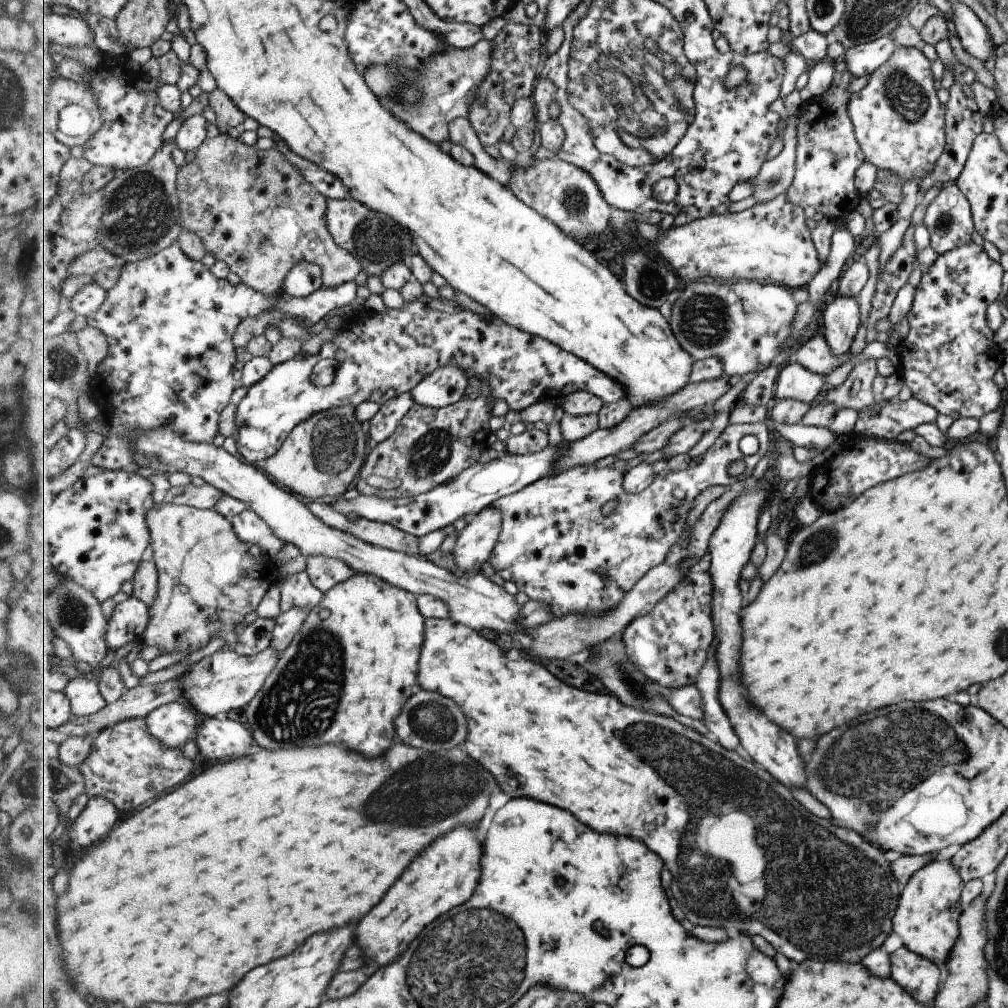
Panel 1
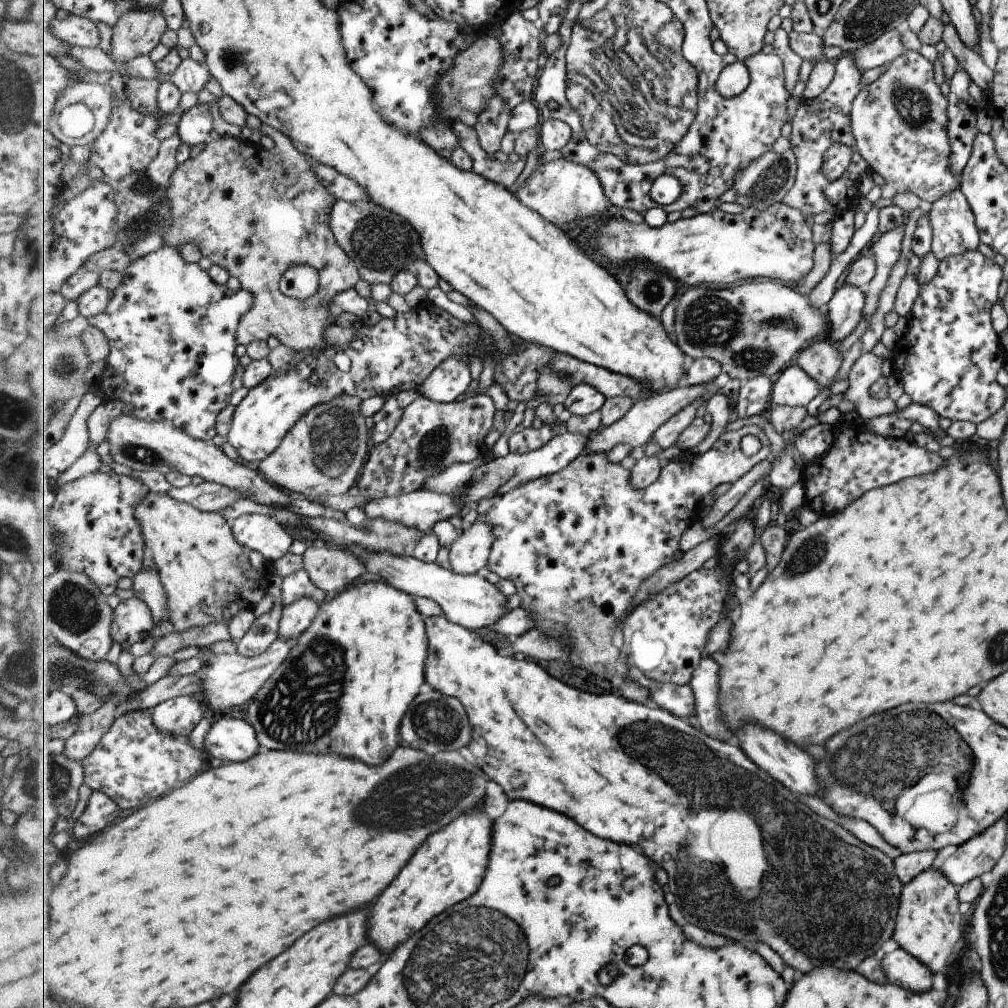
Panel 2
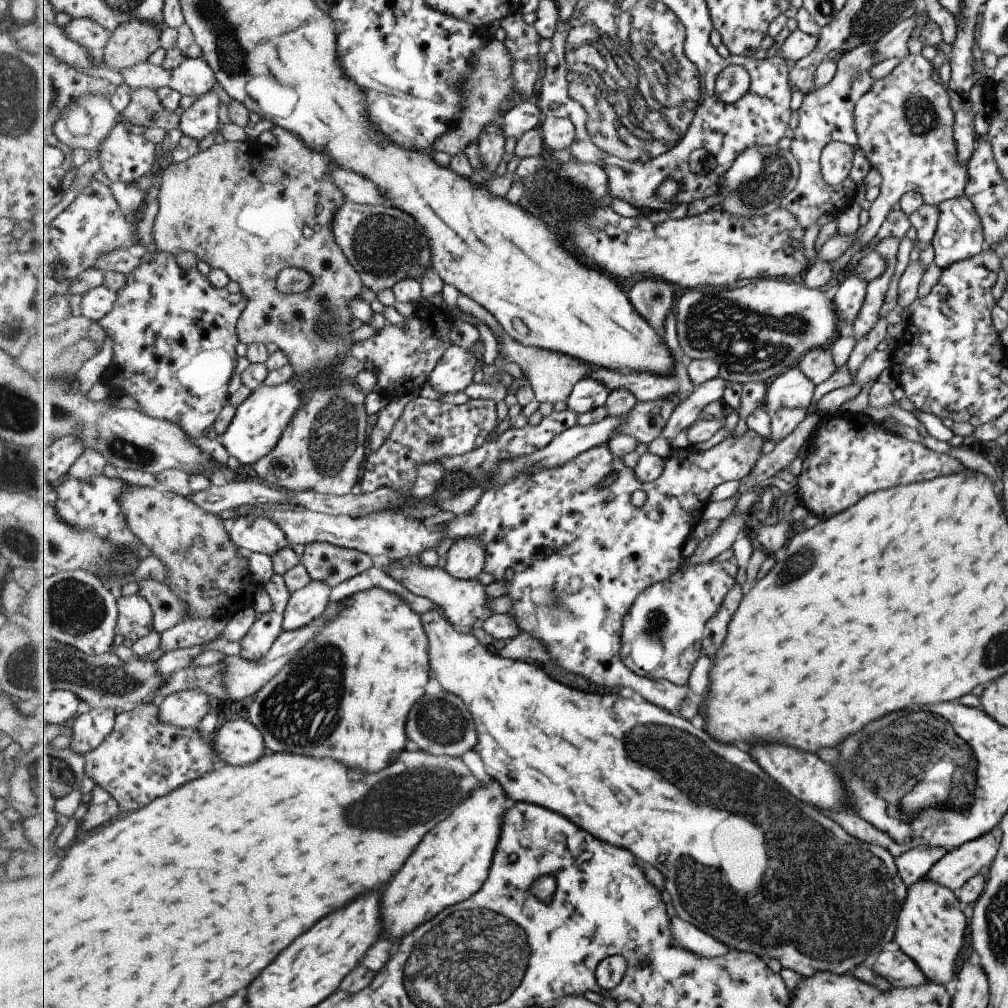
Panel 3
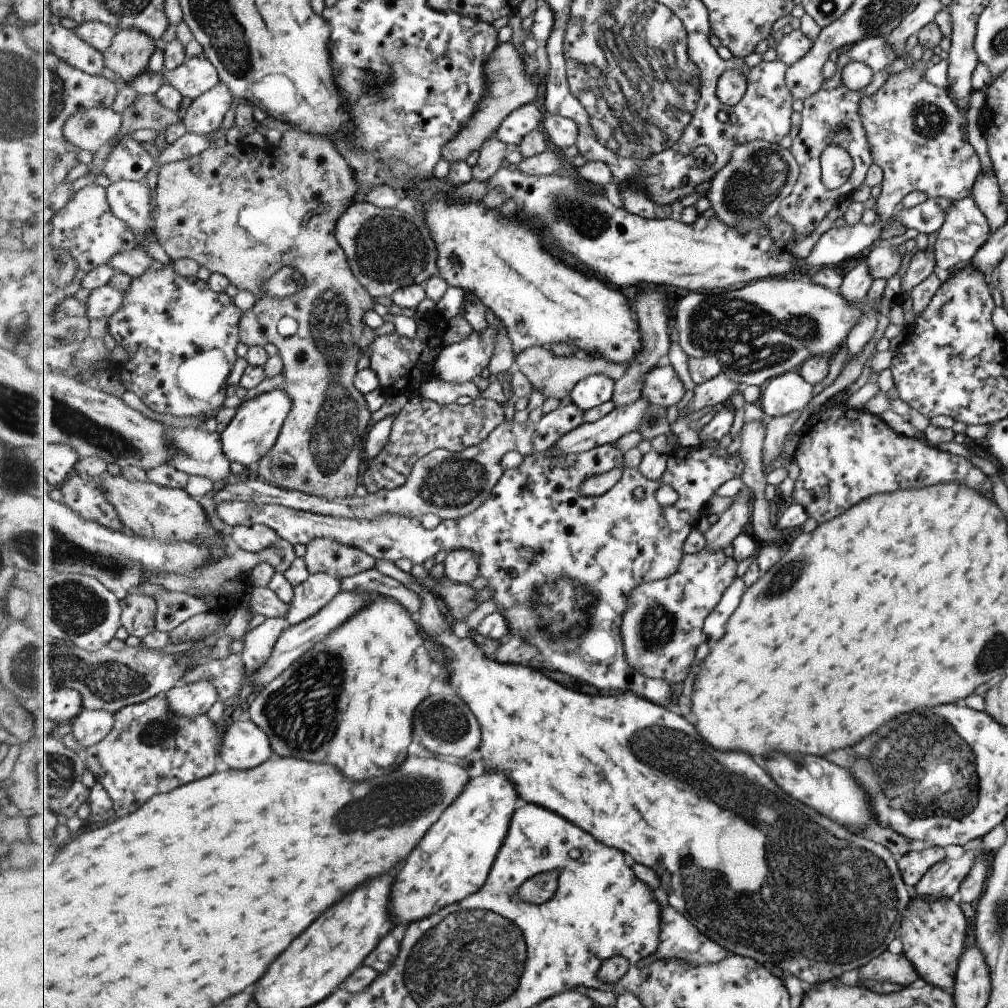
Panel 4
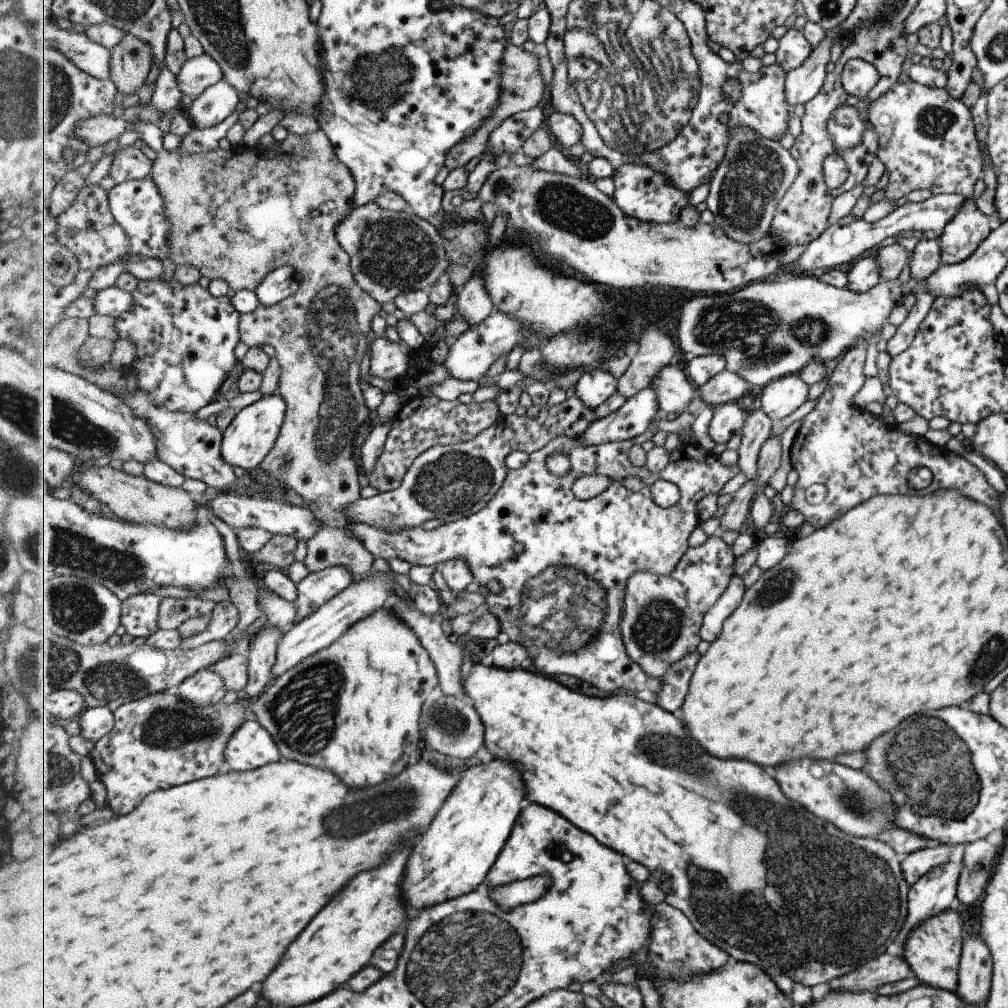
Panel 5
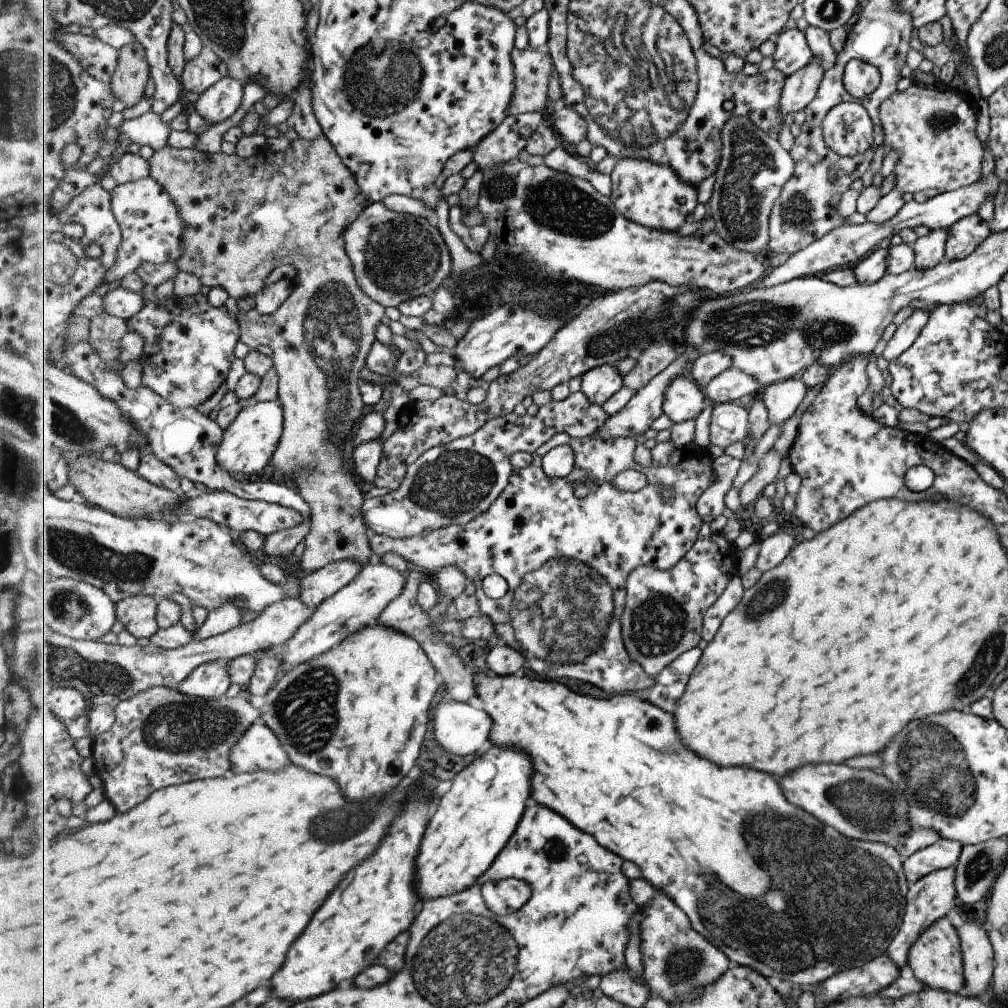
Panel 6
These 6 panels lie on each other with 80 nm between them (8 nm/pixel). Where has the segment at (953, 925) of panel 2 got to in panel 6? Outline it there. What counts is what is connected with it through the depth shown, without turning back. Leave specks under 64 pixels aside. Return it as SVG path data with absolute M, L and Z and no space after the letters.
M942 917L931 924L927 930L919 934L919 938L911 944L907 954L906 966L913 977L921 982L921 985L929 989L956 993L967 996L967 992L961 992L963 988L963 960L960 950L959 938L956 930Z

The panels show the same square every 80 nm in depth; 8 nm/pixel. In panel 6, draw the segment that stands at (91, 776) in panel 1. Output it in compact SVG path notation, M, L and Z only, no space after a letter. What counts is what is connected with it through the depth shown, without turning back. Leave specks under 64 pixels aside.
M167 687L149 688L149 690L139 692L137 696L133 696L133 698L121 702L121 704L116 707L116 714L117 720L114 728L111 728L106 734L101 734L101 737L94 738L92 759L95 762L95 775L99 775L103 782L106 799L116 807L118 813L127 813L129 810L133 811L133 808L136 808L139 804L148 800L149 796L169 786L181 785L197 780L223 778L230 775L232 773L231 752L233 752L233 748L237 746L237 742L241 740L241 736L245 736L245 732L248 732L249 728L251 728L257 720L261 719L261 710L255 708L255 706L251 704L249 696L243 692L240 692L235 698L221 696L221 698L211 698L211 700L207 700L207 698L183 694L183 692L177 688Z

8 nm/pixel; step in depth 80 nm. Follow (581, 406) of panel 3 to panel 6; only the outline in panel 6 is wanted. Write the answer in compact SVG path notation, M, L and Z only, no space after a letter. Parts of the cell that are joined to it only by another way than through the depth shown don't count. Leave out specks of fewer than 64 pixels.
M615 365L593 368L582 376L582 391L593 404L605 405L624 388L624 376Z

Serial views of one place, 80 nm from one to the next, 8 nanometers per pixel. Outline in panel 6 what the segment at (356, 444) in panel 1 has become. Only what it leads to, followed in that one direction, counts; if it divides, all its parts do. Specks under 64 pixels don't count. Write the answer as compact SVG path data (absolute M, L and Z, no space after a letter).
M323 134L313 141L301 139L291 141L285 152L273 152L269 148L261 149L253 158L245 159L239 158L235 154L227 156L223 152L209 154L209 152L201 152L201 150L196 149L191 150L189 148L183 149L165 146L165 148L161 148L161 150L153 153L149 159L149 164L151 164L150 177L155 178L171 194L173 202L177 204L179 216L185 222L185 244L183 244L185 246L185 252L183 252L183 256L176 262L180 271L195 274L201 280L201 284L209 287L210 290L220 286L227 290L229 296L235 298L235 300L239 300L242 297L257 296L263 290L265 278L271 276L271 271L279 266L283 266L283 264L292 265L298 271L300 278L298 287L293 292L291 298L277 312L265 315L260 314L256 309L252 309L238 314L241 332L240 338L241 342L247 345L249 349L259 348L259 346L264 345L269 347L274 353L274 368L277 370L277 376L279 378L279 400L284 408L284 432L273 461L269 462L269 464L275 470L279 470L285 478L288 477L295 480L301 496L309 502L309 505L312 507L311 510L313 510L311 521L309 522L311 532L307 540L304 541L306 550L305 555L301 558L302 562L300 566L307 570L307 572L315 573L315 570L319 570L319 568L323 569L323 566L332 564L337 560L353 558L353 560L357 560L359 564L365 567L369 564L369 558L371 558L371 552L373 552L370 544L371 531L365 523L363 514L361 514L361 506L365 504L365 496L363 496L361 488L357 492L357 482L351 476L351 472L347 470L345 458L343 458L343 448L339 448L337 442L339 440L345 440L353 432L353 428L359 424L359 420L361 420L361 416L365 412L365 404L362 400L359 386L359 380L361 380L359 374L361 374L361 368L366 367L366 360L372 352L373 346L378 341L377 328L379 328L379 324L381 324L381 320L385 316L386 307L363 292L363 288L359 285L357 274L348 256L347 244L345 244L345 230L361 216L361 212L364 212L365 208L371 204L371 200L367 200L361 194L361 186L357 183L356 177L349 171L348 166L344 164L335 146L328 140L328 136L324 136Z

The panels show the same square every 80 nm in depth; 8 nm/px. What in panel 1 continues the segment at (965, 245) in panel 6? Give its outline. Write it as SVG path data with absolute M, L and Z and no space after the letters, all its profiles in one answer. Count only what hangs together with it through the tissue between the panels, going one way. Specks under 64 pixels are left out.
M953 182L943 184L939 194L932 194L922 225L929 232L929 247L941 256L963 244L971 244L974 231L970 207Z

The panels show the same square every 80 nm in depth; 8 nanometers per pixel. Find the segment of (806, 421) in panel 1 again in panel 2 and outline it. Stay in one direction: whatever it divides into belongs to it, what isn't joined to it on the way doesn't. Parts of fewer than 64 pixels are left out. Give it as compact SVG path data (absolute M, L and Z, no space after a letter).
M861 353L849 370L847 390L842 398L851 403L853 410L861 420L873 419L893 413L895 404L890 399L872 399L869 388L881 377L880 367L883 359L873 353Z

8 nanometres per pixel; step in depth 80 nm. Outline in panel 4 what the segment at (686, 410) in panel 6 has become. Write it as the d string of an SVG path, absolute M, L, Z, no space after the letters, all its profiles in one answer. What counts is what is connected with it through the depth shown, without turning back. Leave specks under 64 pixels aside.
M665 363L663 366L651 370L643 378L643 390L641 395L649 402L669 408L676 406L682 408L690 393L685 390L681 378L672 366Z

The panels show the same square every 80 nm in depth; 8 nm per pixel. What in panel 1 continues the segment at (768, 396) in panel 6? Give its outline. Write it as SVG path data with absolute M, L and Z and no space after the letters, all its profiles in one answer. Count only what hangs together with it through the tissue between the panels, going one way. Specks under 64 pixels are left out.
M788 363L779 374L776 383L776 400L799 400L805 407L825 388L825 376L817 376L801 364Z

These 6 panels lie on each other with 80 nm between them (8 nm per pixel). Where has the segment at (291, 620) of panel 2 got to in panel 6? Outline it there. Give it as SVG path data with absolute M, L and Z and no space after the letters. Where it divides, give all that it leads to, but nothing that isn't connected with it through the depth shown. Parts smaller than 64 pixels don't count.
M353 558L327 564L320 572L311 573L301 579L304 587L301 588L299 597L309 608L316 610L319 604L353 582L361 573L362 568L363 566Z

